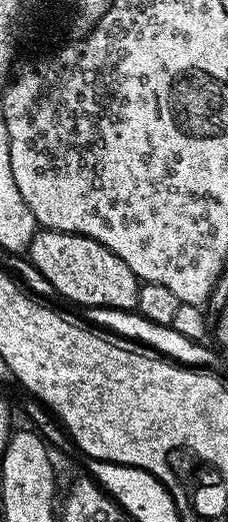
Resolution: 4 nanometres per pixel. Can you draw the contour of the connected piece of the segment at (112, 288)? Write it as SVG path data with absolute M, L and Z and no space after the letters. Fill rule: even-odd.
M40 230L32 239L26 256L35 268L42 270L42 278L46 278L46 282L50 282L50 286L54 286L58 294L85 309L135 309L141 281L137 280L130 266L122 262L122 258L90 238L77 236L75 232Z

